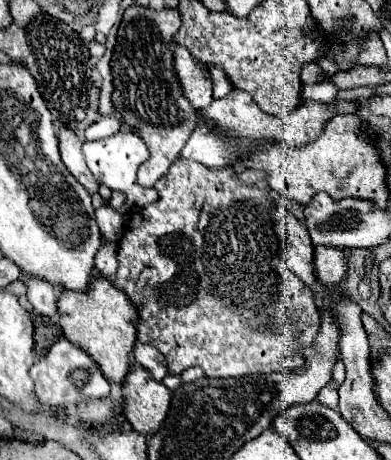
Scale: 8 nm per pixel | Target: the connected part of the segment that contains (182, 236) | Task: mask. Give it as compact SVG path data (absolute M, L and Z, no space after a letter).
M176 159L176 161L170 165L168 173L162 175L162 177L156 181L154 189L156 189L158 195L160 195L160 199L158 199L154 205L146 205L146 209L132 209L132 211L130 211L130 221L128 221L126 227L124 227L126 233L122 235L120 245L118 245L118 263L120 263L120 267L118 267L116 279L114 279L114 285L116 285L118 289L124 289L126 295L130 297L130 301L132 301L132 303L136 305L136 309L138 309L138 321L136 321L136 323L138 323L138 341L146 341L146 343L154 345L154 347L166 357L166 361L168 361L168 373L170 373L170 375L180 375L182 371L186 371L188 367L194 367L194 365L202 367L208 377L242 377L242 375L258 375L258 373L280 373L280 371L292 371L292 369L302 367L302 353L300 353L300 349L304 349L306 345L312 345L312 341L314 341L314 337L316 337L316 333L318 333L320 315L318 315L318 307L316 307L316 303L314 303L314 295L312 295L310 287L286 265L286 257L282 257L278 233L274 233L274 221L270 221L270 209L276 209L276 203L272 201L270 191L260 189L260 187L250 187L250 185L238 183L232 169L208 169L208 167L204 167L202 163L188 161L188 159Z

